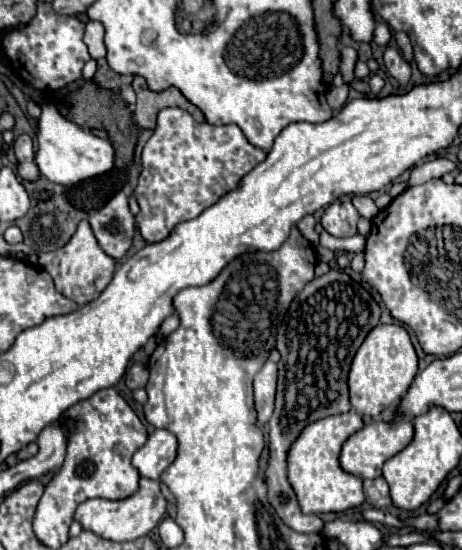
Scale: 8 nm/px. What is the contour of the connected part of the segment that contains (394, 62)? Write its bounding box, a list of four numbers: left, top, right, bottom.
[383,46,411,86]

